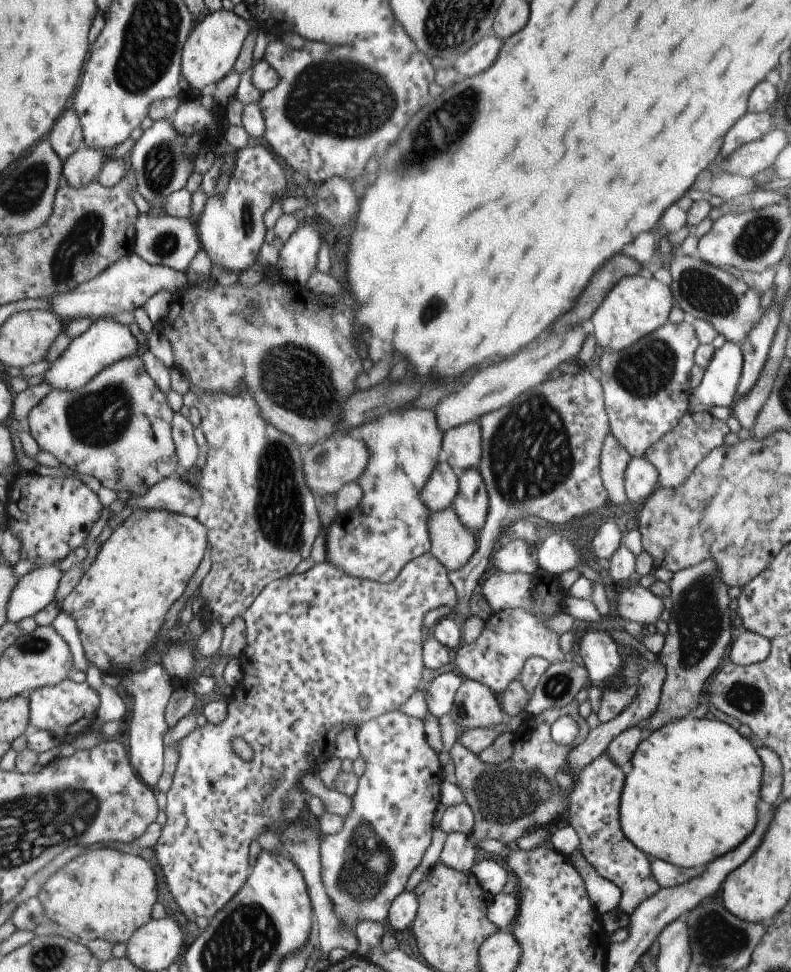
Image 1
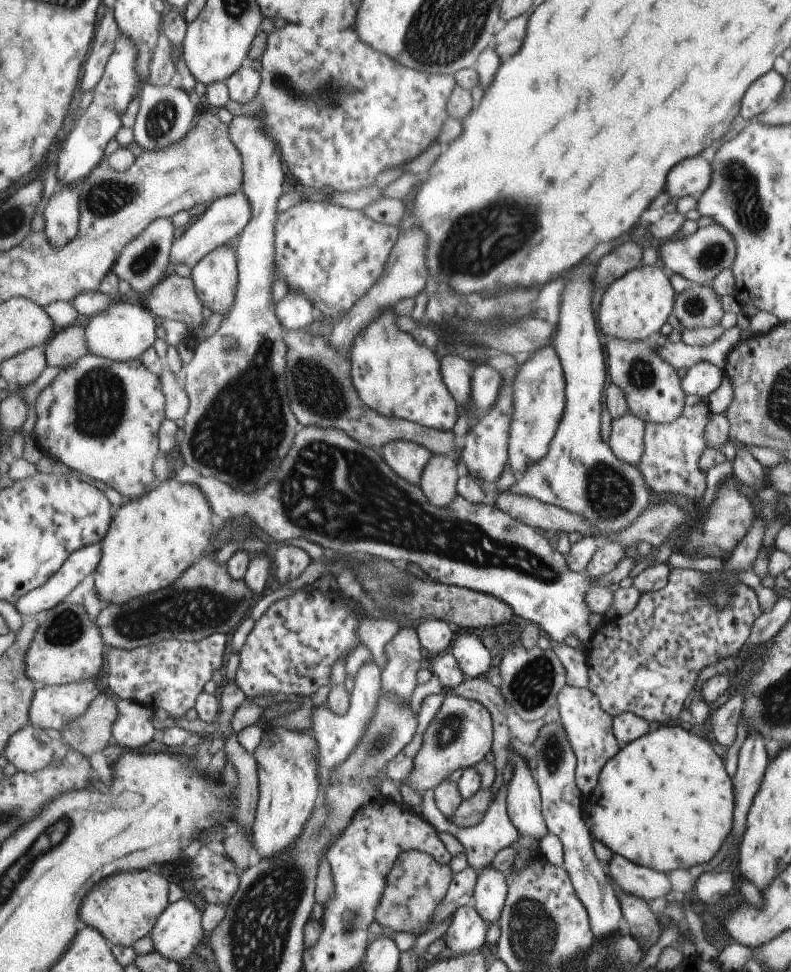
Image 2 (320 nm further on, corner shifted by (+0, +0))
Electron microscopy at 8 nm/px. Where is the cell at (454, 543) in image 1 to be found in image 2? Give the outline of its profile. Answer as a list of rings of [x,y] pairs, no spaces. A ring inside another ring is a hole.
[[[435,455],[427,464],[421,488],[427,500],[439,508],[451,508],[459,498],[459,462],[446,455]]]

